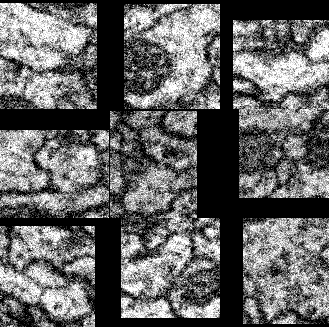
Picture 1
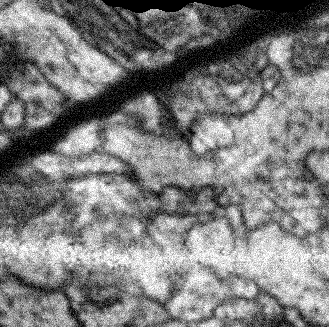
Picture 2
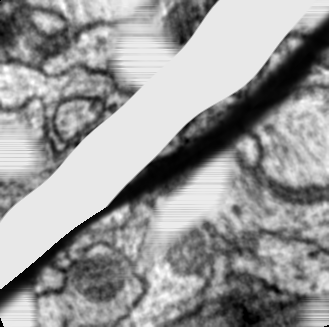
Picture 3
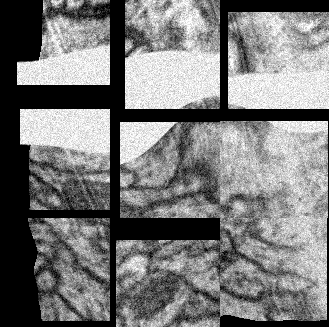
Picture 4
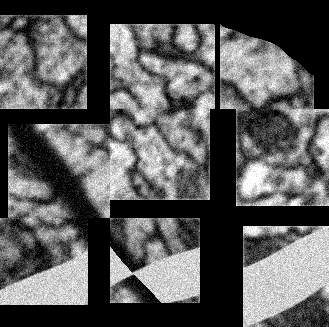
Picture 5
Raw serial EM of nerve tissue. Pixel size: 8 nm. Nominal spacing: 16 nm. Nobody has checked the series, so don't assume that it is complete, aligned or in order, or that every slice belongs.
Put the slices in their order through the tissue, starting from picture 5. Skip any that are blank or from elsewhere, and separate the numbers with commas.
5, 3, 4, 2, 1

